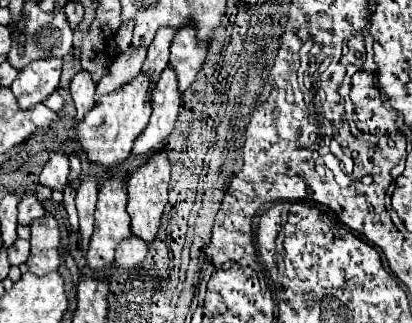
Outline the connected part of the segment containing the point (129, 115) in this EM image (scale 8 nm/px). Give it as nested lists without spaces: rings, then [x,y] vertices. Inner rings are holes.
[[[141,74],[133,82],[125,84],[121,90],[111,92],[103,96],[89,114],[81,122],[75,122],[71,126],[71,132],[75,140],[81,146],[81,152],[87,156],[91,164],[107,168],[121,166],[127,156],[131,154],[135,138],[145,130],[145,124],[151,116],[151,96],[147,94],[147,84],[149,80]]]

